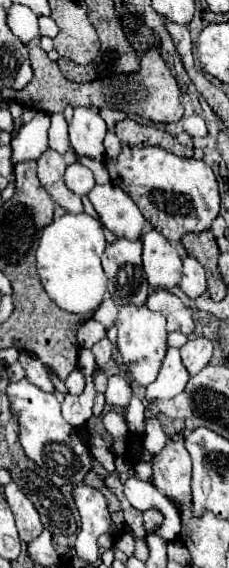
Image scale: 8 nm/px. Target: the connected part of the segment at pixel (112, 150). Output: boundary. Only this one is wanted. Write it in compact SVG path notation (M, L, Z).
M108 131L106 139L104 139L104 147L106 147L108 157L116 157L116 155L120 155L120 141L118 141L118 137L116 137L112 131Z

